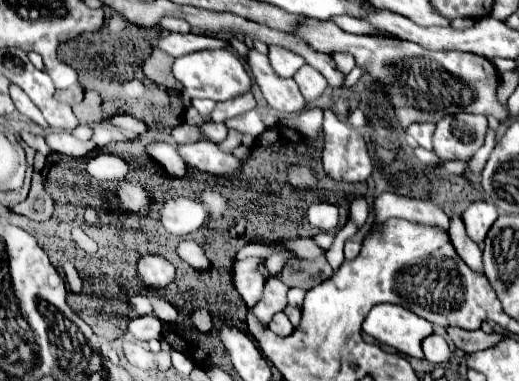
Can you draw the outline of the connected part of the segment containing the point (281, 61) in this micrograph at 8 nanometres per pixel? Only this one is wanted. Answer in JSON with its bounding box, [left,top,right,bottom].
[268,45,306,79]

